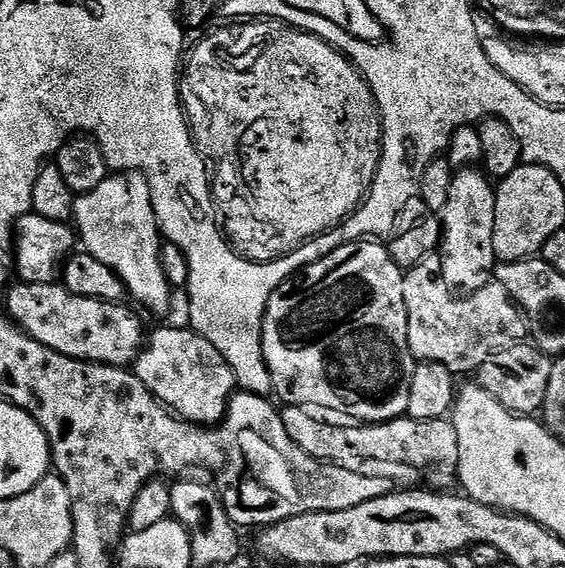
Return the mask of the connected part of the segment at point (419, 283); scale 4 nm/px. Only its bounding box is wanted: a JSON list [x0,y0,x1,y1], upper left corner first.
[403,254,529,374]

